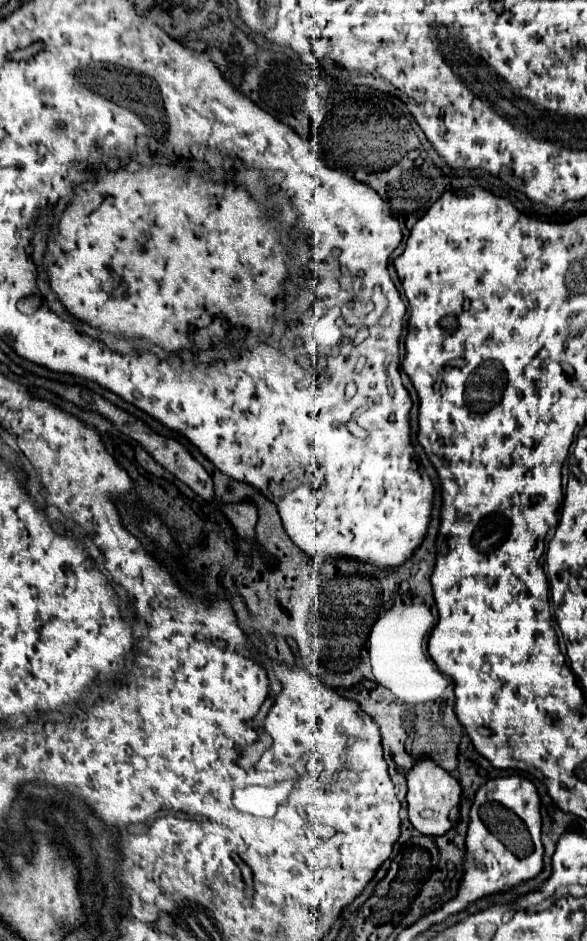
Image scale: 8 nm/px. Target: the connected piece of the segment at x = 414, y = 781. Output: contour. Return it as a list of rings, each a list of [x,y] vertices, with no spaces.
[[[418,758],[412,770],[406,776],[408,780],[408,818],[412,826],[426,836],[440,836],[452,828],[452,822],[448,820],[448,814],[454,806],[460,804],[460,794],[462,788],[456,778],[452,778],[450,772],[440,768],[434,760],[428,758]]]

